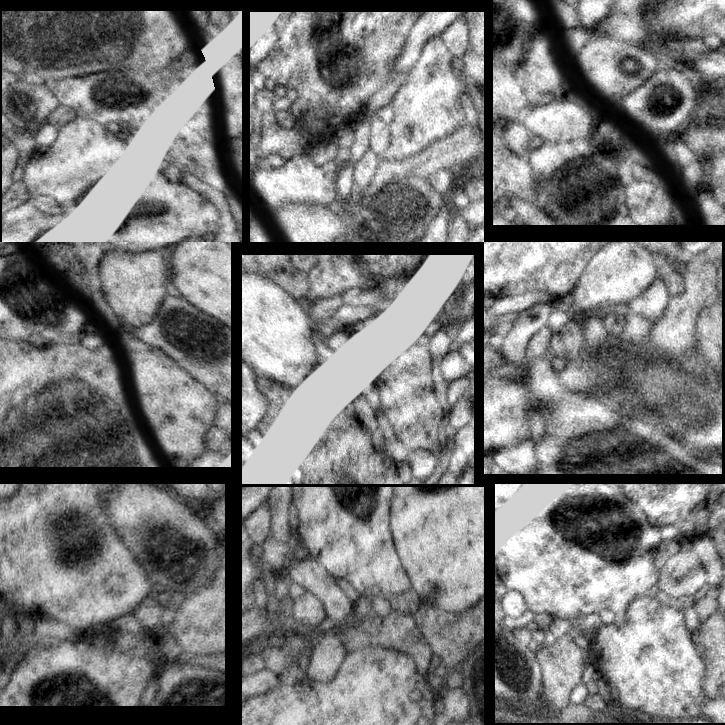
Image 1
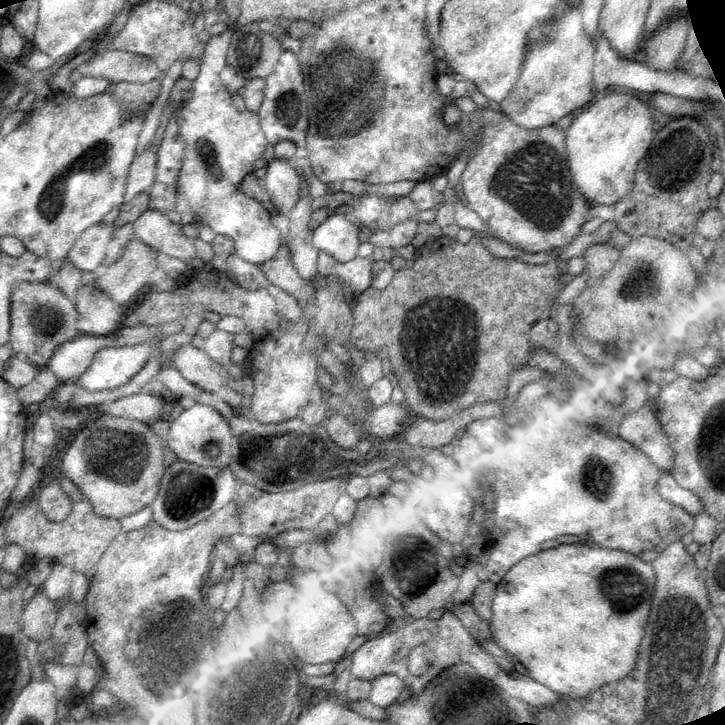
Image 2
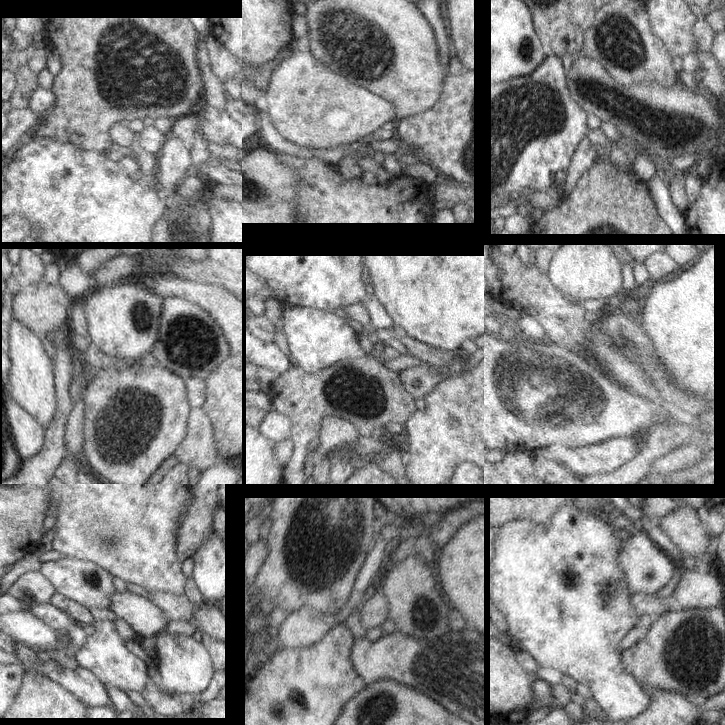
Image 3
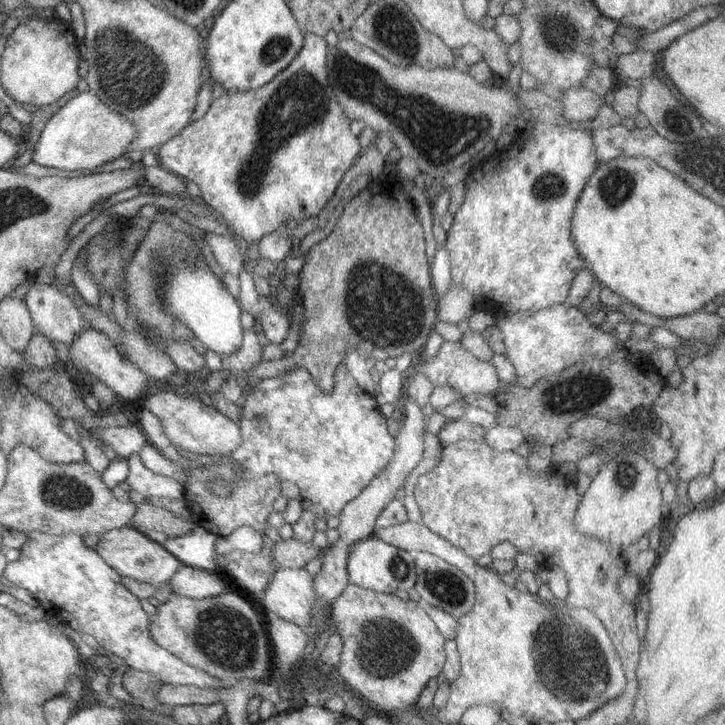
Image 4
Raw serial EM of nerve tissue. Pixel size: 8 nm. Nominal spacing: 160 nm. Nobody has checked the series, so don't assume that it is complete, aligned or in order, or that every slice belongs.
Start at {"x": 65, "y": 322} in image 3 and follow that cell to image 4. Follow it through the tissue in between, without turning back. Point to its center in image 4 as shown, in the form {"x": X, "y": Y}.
{"x": 293, "y": 554}

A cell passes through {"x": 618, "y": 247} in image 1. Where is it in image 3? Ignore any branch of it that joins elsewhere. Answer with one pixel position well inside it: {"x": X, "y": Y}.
{"x": 587, "y": 270}

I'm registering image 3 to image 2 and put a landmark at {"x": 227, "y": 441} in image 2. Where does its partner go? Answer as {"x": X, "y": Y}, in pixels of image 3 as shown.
{"x": 129, "y": 288}

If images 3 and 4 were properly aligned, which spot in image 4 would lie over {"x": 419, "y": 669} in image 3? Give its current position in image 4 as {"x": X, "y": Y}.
{"x": 668, "y": 154}

